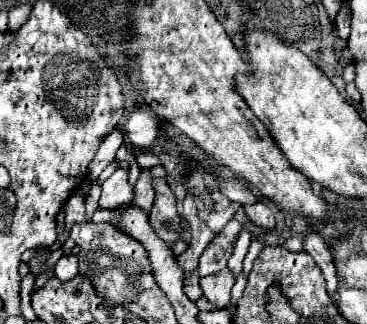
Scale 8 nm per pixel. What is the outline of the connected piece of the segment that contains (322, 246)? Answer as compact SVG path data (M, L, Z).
M311 231L305 241L303 241L305 251L315 259L315 263L319 265L325 281L327 281L327 291L333 297L337 291L337 273L335 273L335 263L333 263L333 255L329 251L329 245L325 243L325 239L321 235L317 235L315 231Z

